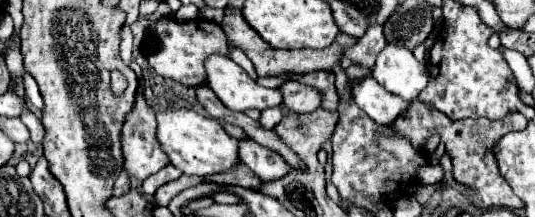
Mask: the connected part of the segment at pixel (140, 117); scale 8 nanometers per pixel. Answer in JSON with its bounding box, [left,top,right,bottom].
[122,96,170,182]

